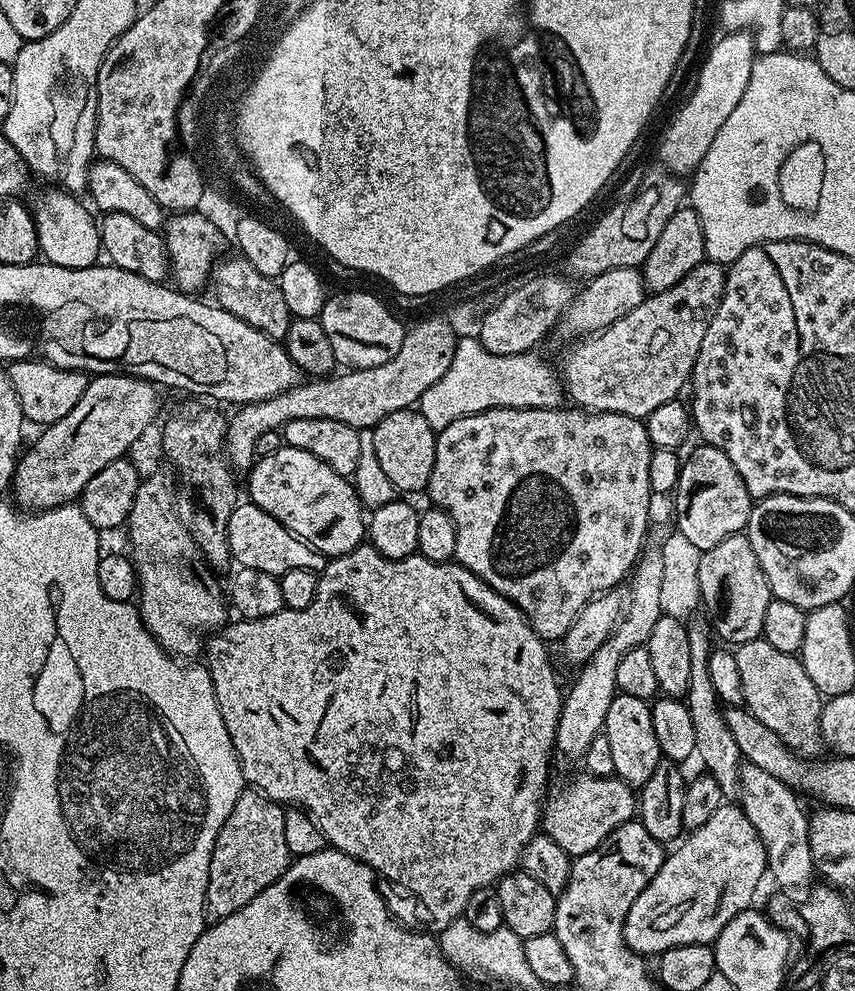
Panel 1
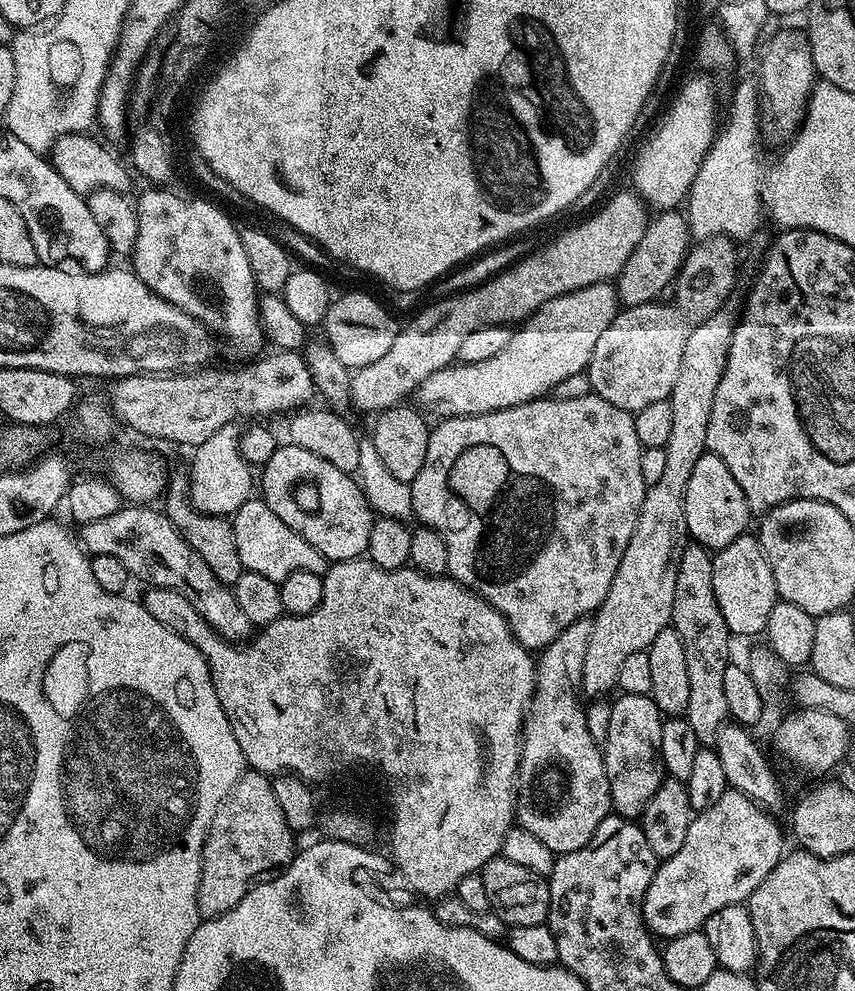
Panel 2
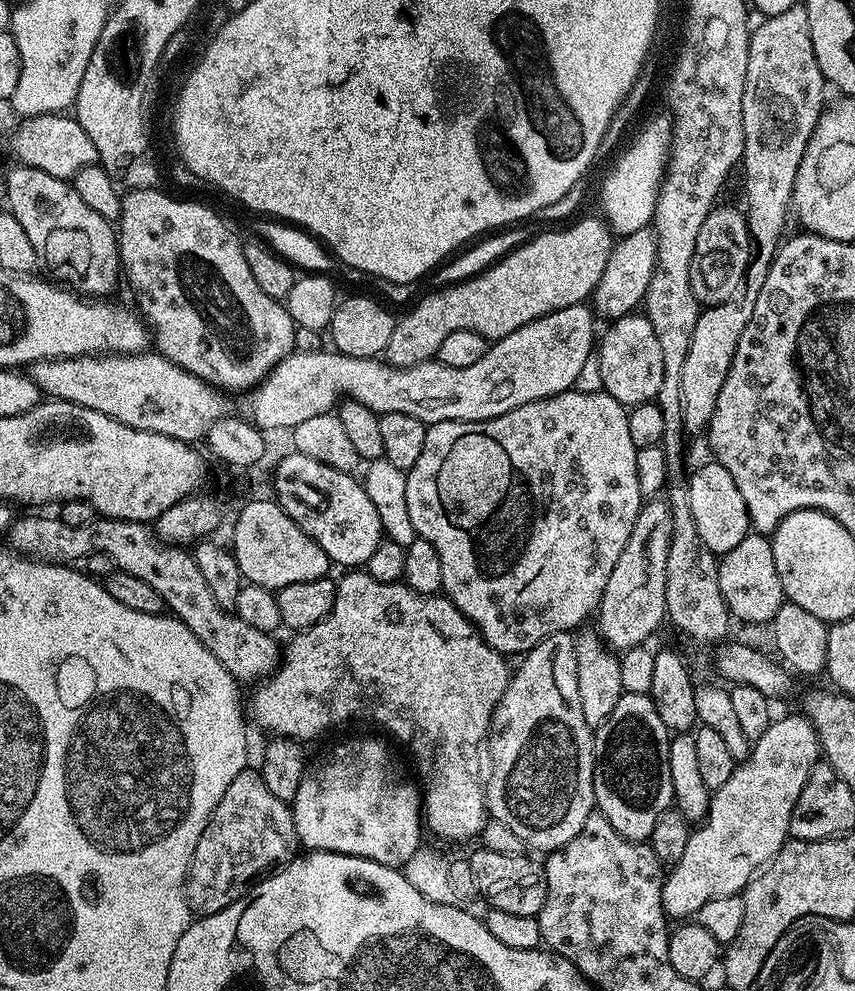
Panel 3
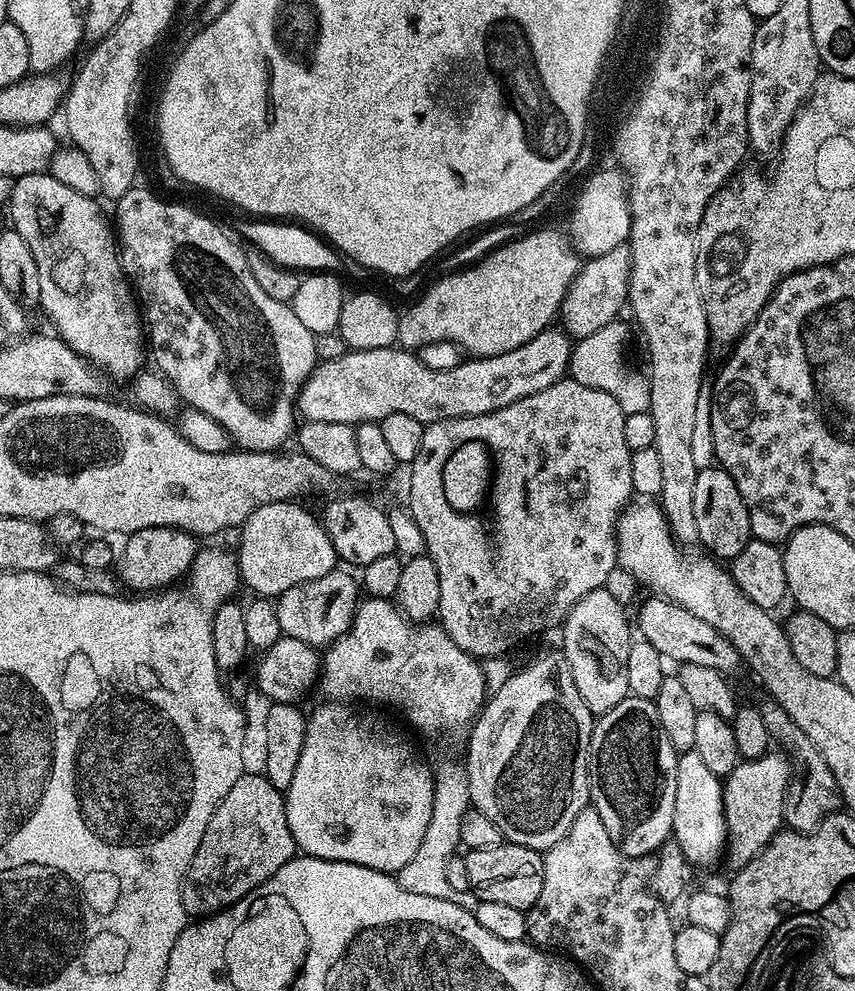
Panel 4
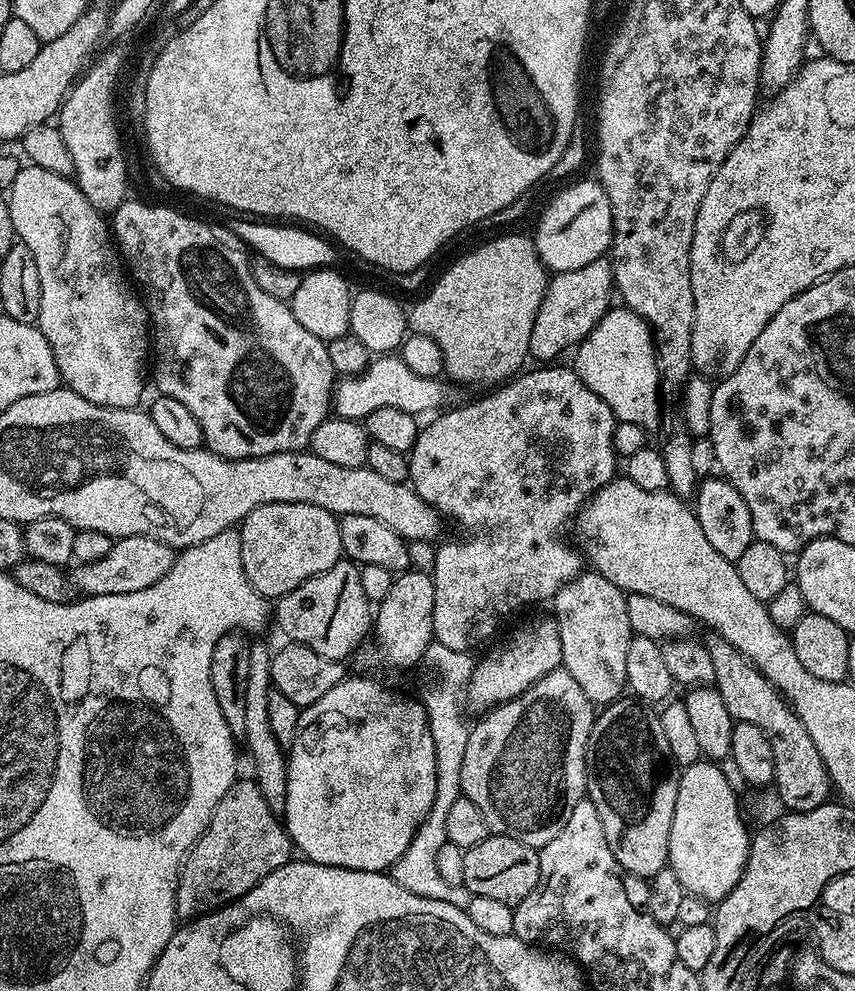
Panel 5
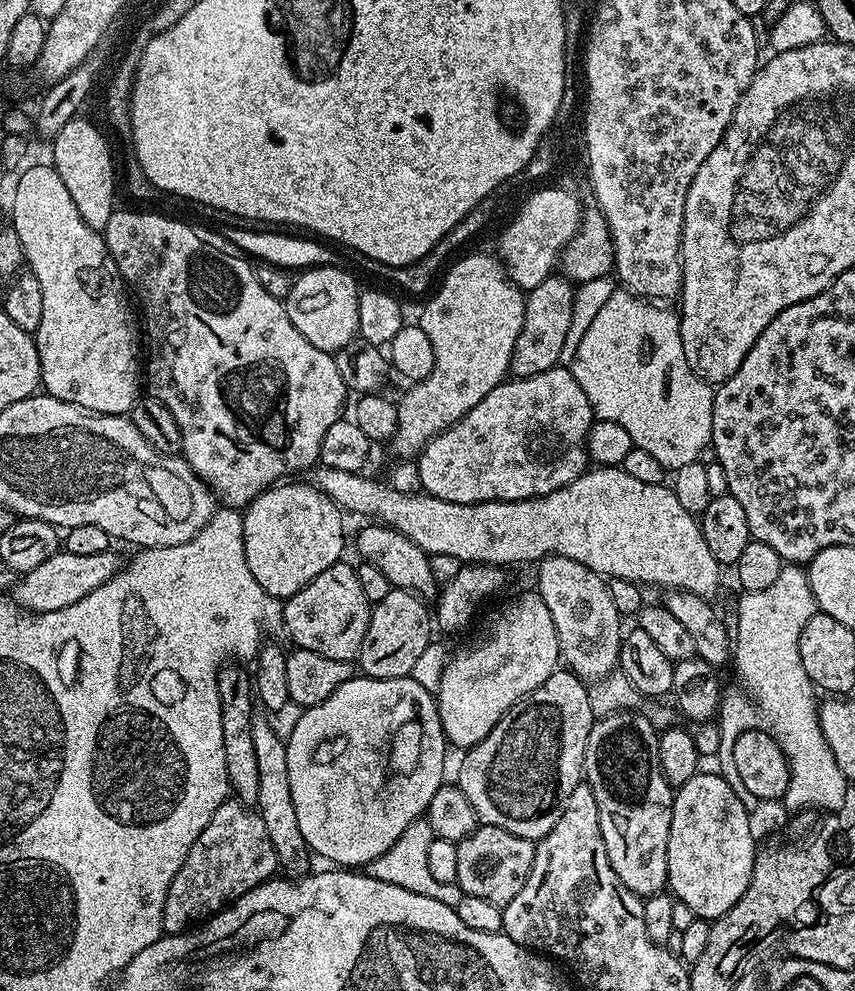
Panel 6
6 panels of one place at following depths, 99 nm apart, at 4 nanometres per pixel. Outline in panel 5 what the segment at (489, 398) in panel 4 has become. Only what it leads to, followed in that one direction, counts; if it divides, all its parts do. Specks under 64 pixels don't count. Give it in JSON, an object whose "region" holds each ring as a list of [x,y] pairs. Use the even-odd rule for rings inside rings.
{"region":[[[380,354],[361,372],[343,377],[335,385],[334,412],[348,420],[359,421],[374,414],[374,410],[382,410],[382,406],[395,406],[397,410],[406,410],[415,417],[419,417],[420,412],[435,413],[445,407],[444,384],[443,379],[422,378],[422,374],[414,374],[414,370],[410,370],[410,366],[406,366],[406,362],[402,362],[399,355]]]}

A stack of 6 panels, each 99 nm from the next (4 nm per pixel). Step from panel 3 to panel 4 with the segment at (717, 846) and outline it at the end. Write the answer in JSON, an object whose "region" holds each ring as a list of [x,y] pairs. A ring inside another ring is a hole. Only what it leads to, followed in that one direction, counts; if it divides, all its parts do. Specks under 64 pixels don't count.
{"region":[[[769,751],[753,760],[741,759],[740,765],[723,781],[724,817],[726,818],[726,830],[728,831],[726,857],[728,856],[733,869],[741,868],[742,865],[751,862],[759,852],[763,852],[777,832],[781,831],[784,824],[784,799],[788,793],[790,769],[787,755],[775,751]]]}

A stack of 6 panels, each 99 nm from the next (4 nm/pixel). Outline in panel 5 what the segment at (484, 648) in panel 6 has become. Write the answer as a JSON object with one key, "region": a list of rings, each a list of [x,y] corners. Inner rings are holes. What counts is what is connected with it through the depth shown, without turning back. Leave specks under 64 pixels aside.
{"region":[[[551,615],[540,616],[537,620],[528,620],[512,637],[508,640],[505,648],[496,648],[489,656],[484,656],[473,667],[471,676],[466,680],[466,700],[472,703],[479,710],[491,710],[497,704],[505,704],[507,700],[513,700],[514,697],[520,696],[534,682],[552,672],[554,669],[561,667],[562,664],[562,642],[560,641],[560,627],[557,626],[555,619]]]}

